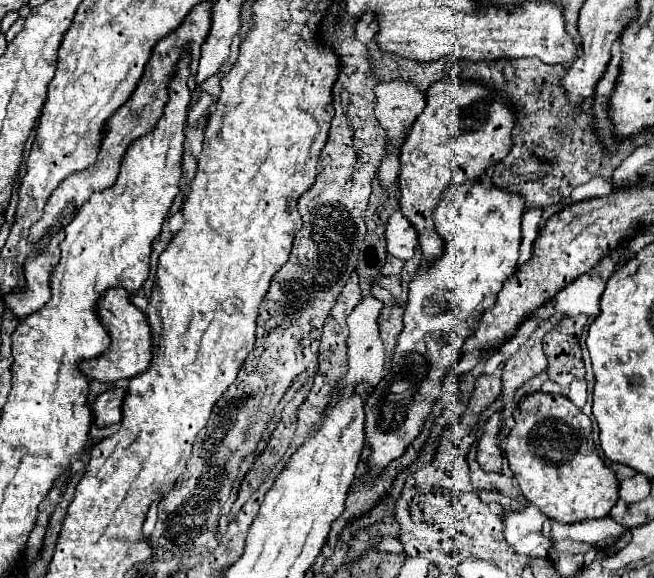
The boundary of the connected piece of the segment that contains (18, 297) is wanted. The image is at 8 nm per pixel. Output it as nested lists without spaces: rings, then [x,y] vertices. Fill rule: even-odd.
[[[64,232],[54,234],[40,254],[30,256],[24,264],[26,286],[18,292],[6,294],[6,304],[14,312],[14,316],[22,318],[36,310],[40,310],[46,300],[50,300],[50,272],[58,264],[60,242],[64,240]]]

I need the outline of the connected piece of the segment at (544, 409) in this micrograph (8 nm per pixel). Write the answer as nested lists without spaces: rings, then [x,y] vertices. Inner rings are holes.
[[[536,392],[522,398],[516,424],[504,442],[504,454],[508,458],[510,470],[514,474],[514,480],[518,482],[522,496],[530,504],[540,508],[540,512],[550,520],[556,520],[560,524],[574,524],[574,522],[584,522],[592,518],[604,518],[610,514],[612,506],[618,502],[618,480],[614,472],[604,466],[596,450],[596,444],[592,440],[590,418],[582,410],[572,408],[572,402],[564,396]],[[544,448],[552,448],[552,466],[542,458]]]

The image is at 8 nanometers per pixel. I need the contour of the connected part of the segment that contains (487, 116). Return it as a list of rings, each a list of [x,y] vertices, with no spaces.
[[[446,78],[434,82],[428,92],[426,92],[426,108],[424,112],[416,118],[412,124],[412,130],[408,132],[402,148],[400,148],[400,176],[398,176],[398,186],[400,186],[400,210],[408,218],[408,222],[418,230],[418,240],[420,248],[424,254],[424,262],[430,264],[442,254],[444,242],[434,230],[434,220],[432,212],[440,202],[442,192],[452,184],[452,182],[464,182],[460,178],[470,178],[472,182],[480,180],[480,176],[494,164],[502,162],[502,158],[508,156],[512,148],[512,140],[518,128],[518,112],[514,104],[502,92],[480,86],[478,82],[464,82],[458,78]]]

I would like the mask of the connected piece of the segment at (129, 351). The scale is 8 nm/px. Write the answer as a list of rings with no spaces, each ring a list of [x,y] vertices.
[[[124,288],[108,290],[102,296],[102,300],[98,302],[98,314],[100,314],[100,320],[112,338],[110,352],[106,352],[104,356],[98,356],[96,360],[82,362],[80,364],[82,372],[86,372],[88,378],[94,378],[100,382],[110,382],[110,384],[114,384],[122,378],[130,380],[136,374],[142,374],[152,360],[152,332],[150,332],[146,314],[142,314],[142,310],[138,310],[130,302],[130,292]]]

